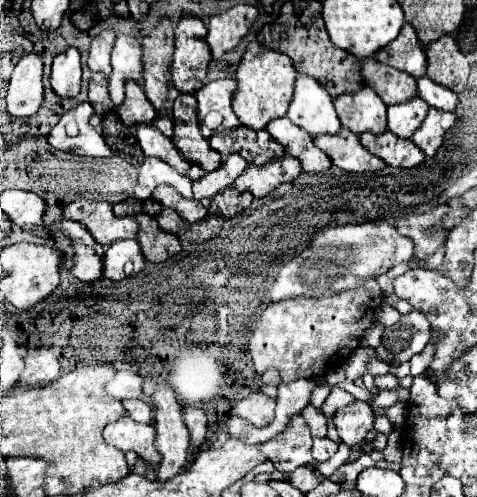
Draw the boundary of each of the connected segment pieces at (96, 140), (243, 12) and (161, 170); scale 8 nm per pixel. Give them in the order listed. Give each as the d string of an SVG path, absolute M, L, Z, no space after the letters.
M82 102L70 108L48 134L48 142L58 150L74 152L80 156L112 156L104 136L94 126L90 126L92 112L94 110L90 102Z
M236 4L230 10L208 18L208 46L212 58L220 58L224 52L232 50L240 38L248 34L248 28L256 20L258 10L248 4Z
M146 158L140 166L138 184L136 184L136 198L146 200L150 198L152 190L160 184L174 186L184 198L192 198L192 180L180 172L176 172L172 166L168 166L160 158Z

